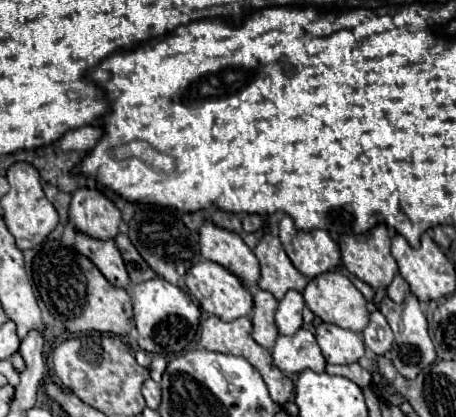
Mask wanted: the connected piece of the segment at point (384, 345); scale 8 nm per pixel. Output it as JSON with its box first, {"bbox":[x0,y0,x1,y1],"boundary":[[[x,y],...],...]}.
{"bbox":[363,310,393,354],"boundary":[[[379,310],[371,312],[371,322],[363,330],[363,338],[365,338],[365,346],[371,352],[375,352],[375,354],[389,352],[389,348],[393,344],[393,332]]]}

